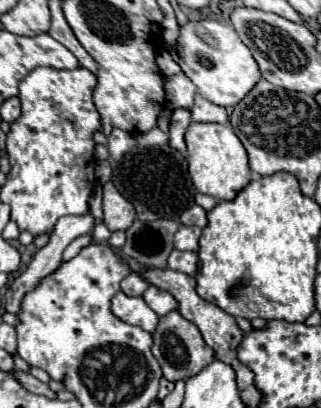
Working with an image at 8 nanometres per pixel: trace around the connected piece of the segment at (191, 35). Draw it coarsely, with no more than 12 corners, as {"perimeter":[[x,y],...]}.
{"perimeter":[[187,22],[179,66],[199,94],[235,106],[261,78],[231,24]]}

